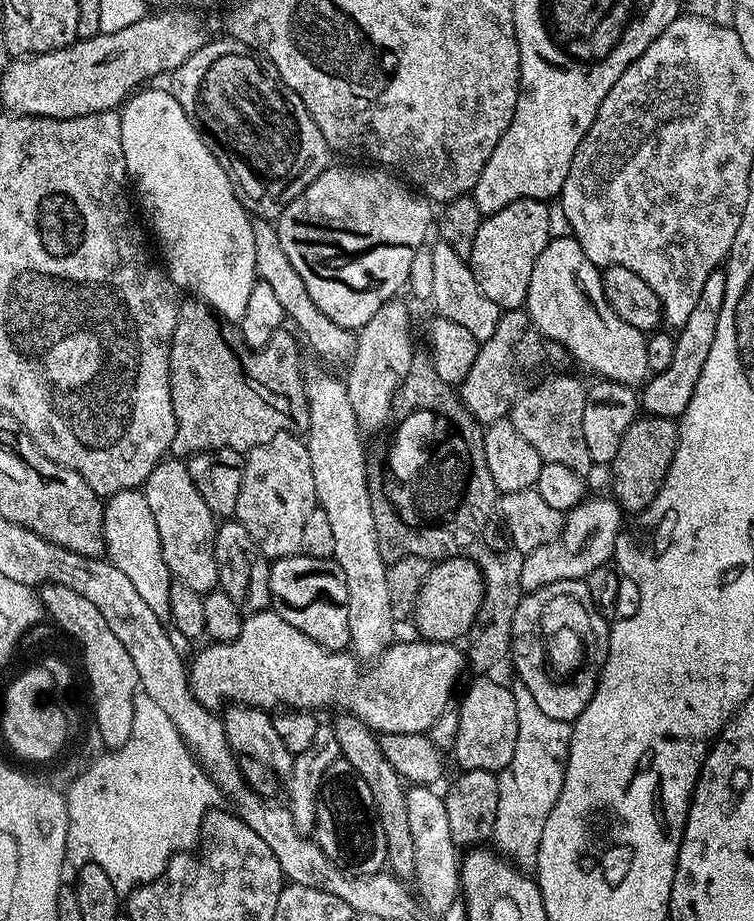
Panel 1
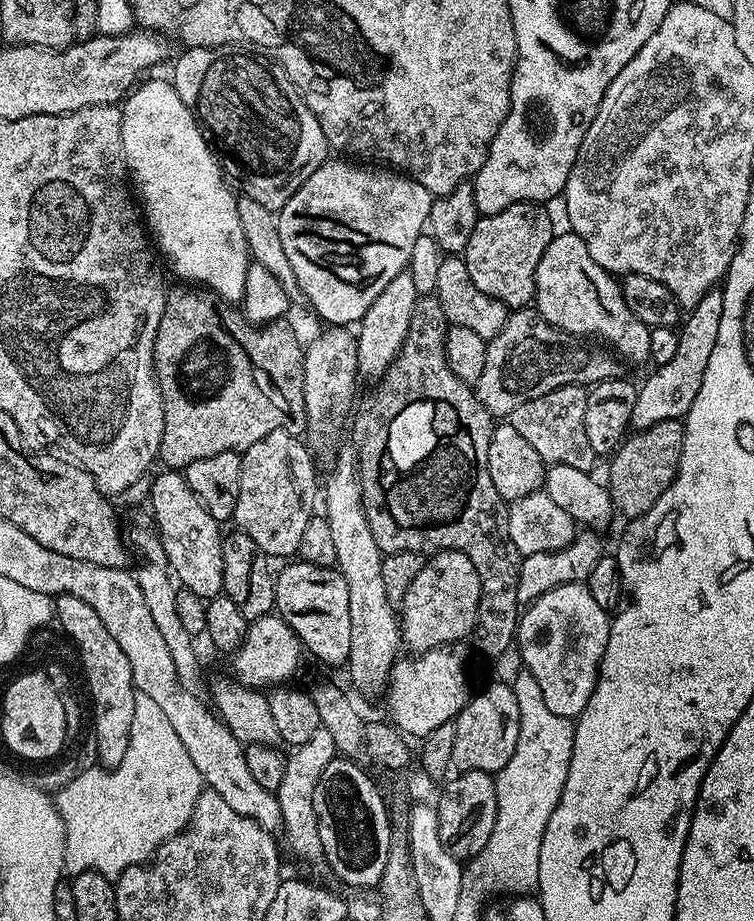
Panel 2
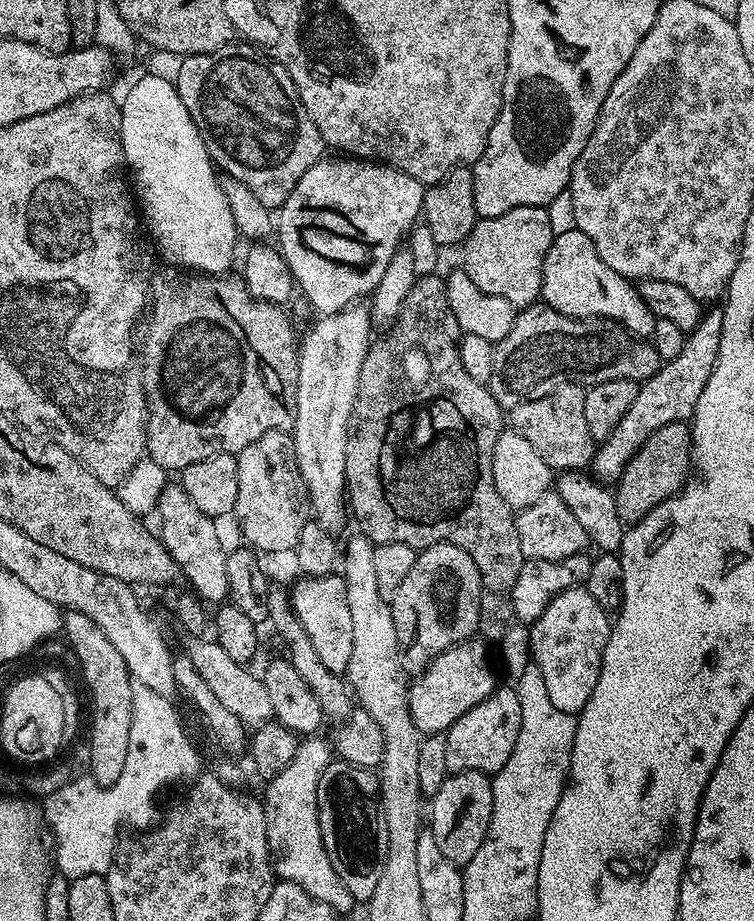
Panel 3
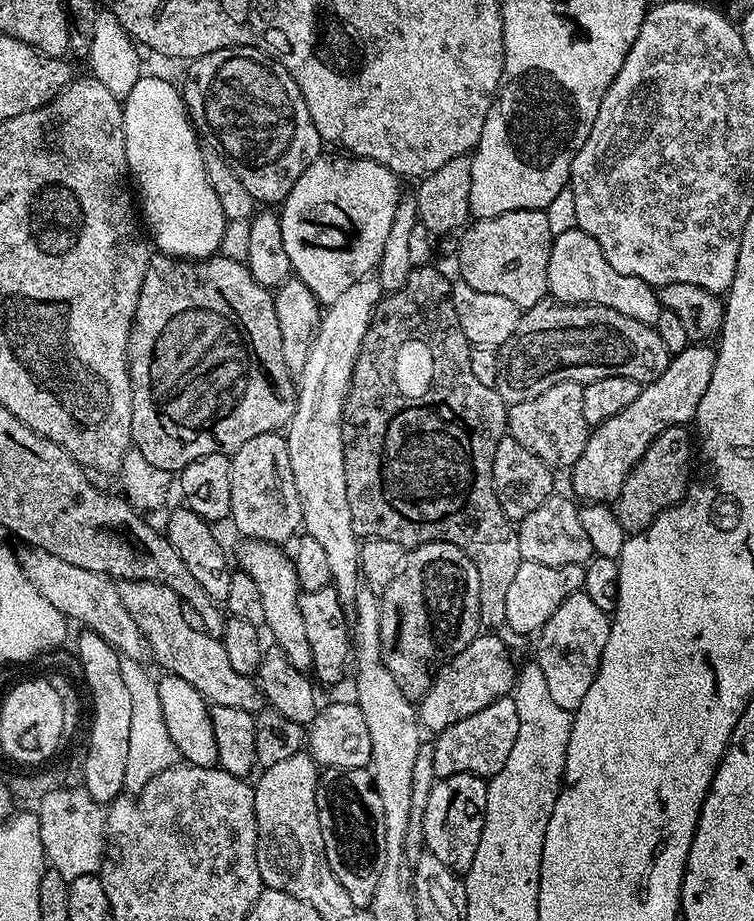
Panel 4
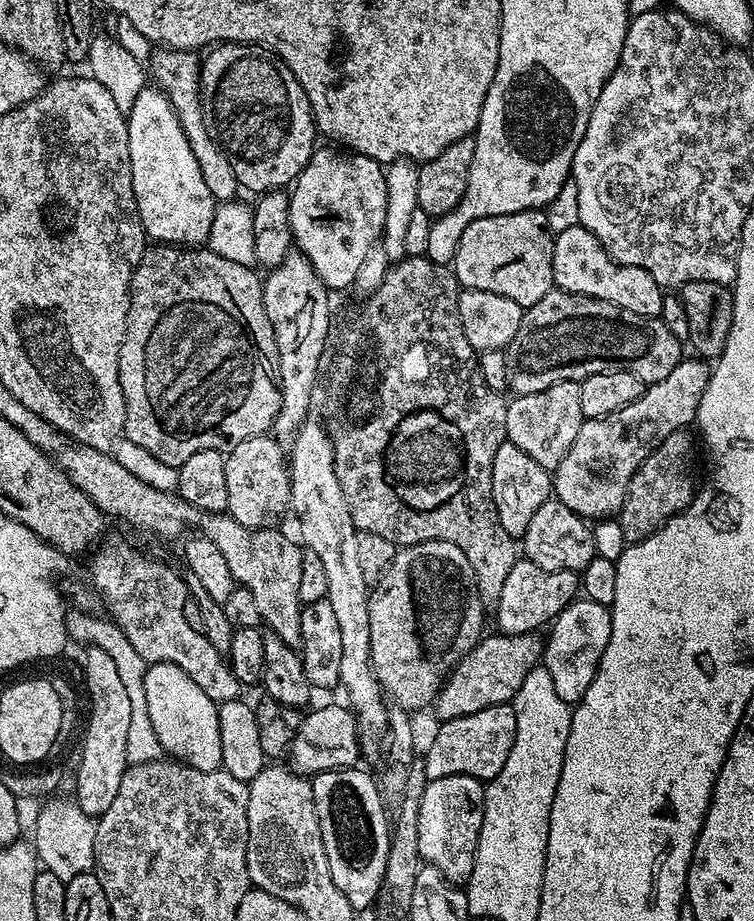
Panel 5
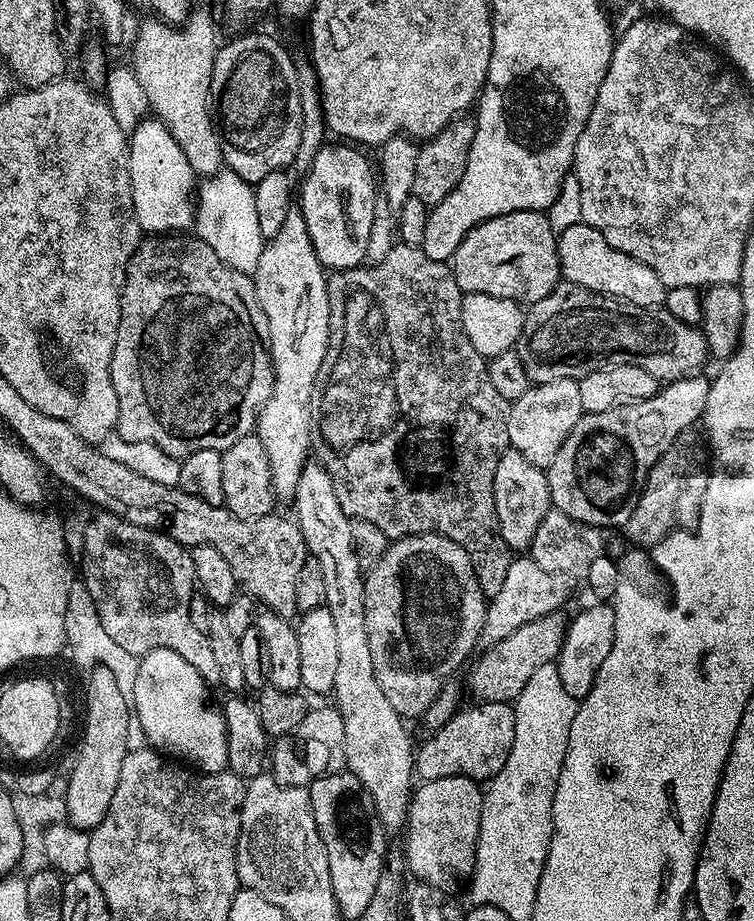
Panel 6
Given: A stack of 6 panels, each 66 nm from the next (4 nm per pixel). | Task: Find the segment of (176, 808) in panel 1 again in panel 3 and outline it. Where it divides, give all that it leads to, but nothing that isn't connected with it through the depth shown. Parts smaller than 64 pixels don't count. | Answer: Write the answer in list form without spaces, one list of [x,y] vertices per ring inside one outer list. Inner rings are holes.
[[[137,682],[132,685],[132,701],[135,703],[136,720],[130,750],[126,754],[127,771],[120,783],[111,792],[95,792],[94,785],[89,782],[76,783],[48,801],[48,819],[52,820],[60,839],[60,845],[54,849],[54,868],[69,881],[82,878],[88,872],[103,873],[114,859],[120,828],[151,829],[157,823],[156,804],[152,801],[156,792],[174,783],[179,776],[192,778],[201,771],[200,756],[180,725],[180,716],[172,706],[173,701],[150,690],[150,686]],[[152,736],[157,740],[153,748]]]

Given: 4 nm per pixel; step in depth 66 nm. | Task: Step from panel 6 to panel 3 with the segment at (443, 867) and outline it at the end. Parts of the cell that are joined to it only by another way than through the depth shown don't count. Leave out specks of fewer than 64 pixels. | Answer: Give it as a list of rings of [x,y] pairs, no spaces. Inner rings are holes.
[[[453,772],[442,782],[442,790],[431,796],[430,804],[432,804],[430,831],[434,834],[434,842],[438,842],[438,850],[442,850],[442,854],[446,854],[446,858],[450,858],[450,862],[458,866],[468,864],[470,858],[478,854],[478,846],[482,846],[486,830],[490,826],[490,814],[494,806],[491,779],[482,772]]]

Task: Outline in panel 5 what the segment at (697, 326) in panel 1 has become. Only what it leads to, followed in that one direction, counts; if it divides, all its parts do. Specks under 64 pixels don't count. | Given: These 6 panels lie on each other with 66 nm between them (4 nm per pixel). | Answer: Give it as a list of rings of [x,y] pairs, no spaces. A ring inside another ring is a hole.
[[[681,358],[678,366],[666,374],[666,378],[657,384],[647,385],[646,391],[630,406],[622,406],[614,414],[606,414],[602,418],[585,420],[578,430],[578,438],[574,438],[574,446],[566,453],[566,458],[554,470],[554,496],[561,500],[570,510],[592,522],[612,518],[619,513],[620,507],[628,493],[630,482],[642,466],[644,459],[649,456],[670,434],[689,427],[696,419],[696,411],[700,405],[702,394],[706,394],[706,386],[710,382],[712,368],[700,358]]]

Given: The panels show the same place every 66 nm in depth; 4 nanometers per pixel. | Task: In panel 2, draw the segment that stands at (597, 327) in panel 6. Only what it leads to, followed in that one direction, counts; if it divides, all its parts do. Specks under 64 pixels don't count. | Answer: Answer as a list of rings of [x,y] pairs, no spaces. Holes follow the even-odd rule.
[[[529,306],[509,311],[508,321],[502,326],[500,333],[488,341],[486,366],[482,366],[482,374],[476,379],[474,385],[476,396],[493,418],[508,418],[520,404],[525,404],[534,398],[542,398],[550,394],[550,390],[558,390],[567,384],[591,386],[603,380],[619,377],[621,361],[607,347],[595,348],[592,344],[595,343],[585,342],[581,337],[560,332],[553,324],[547,324],[546,321],[541,320],[535,307]]]

